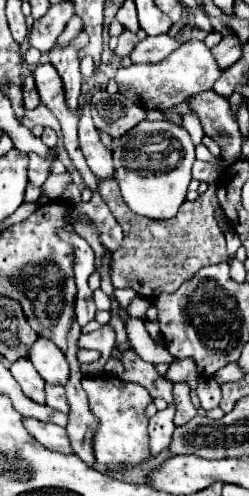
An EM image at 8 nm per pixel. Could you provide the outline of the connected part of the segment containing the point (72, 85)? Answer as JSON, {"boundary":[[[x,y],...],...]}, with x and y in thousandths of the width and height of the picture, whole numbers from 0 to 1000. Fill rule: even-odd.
{"boundary":[[[313,67],[313,75],[273,95],[257,95],[257,99],[217,95],[193,107],[201,111],[201,127],[217,131],[217,139],[233,143],[241,159],[249,159],[249,175],[257,175],[257,192],[265,192],[265,212],[273,212],[281,224],[313,220],[321,167],[329,167],[313,99],[329,99],[329,91],[345,91],[345,67]]]}

